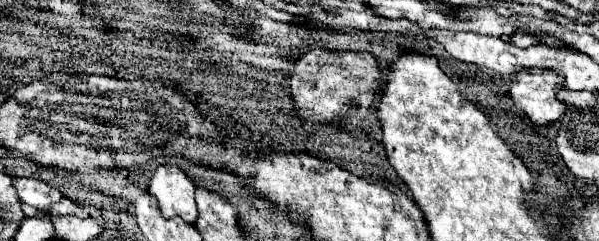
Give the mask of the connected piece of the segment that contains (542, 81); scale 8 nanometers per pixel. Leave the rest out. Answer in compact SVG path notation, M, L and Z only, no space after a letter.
M521 69L511 83L509 97L535 125L549 125L565 113L565 105L561 105L561 101L555 97L559 85L559 71Z

